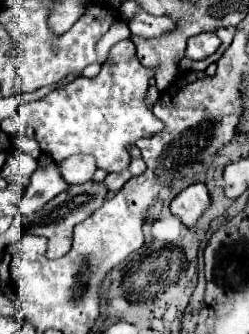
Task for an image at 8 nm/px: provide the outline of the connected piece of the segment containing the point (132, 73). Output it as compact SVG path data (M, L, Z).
M124 39L110 49L106 63L96 77L78 77L66 87L50 92L44 99L24 105L28 111L28 127L34 131L34 139L42 153L56 163L76 153L88 153L96 157L100 169L126 169L130 163L126 147L162 129L162 123L154 119L144 103L150 77L154 77L154 71L138 61L134 43Z

